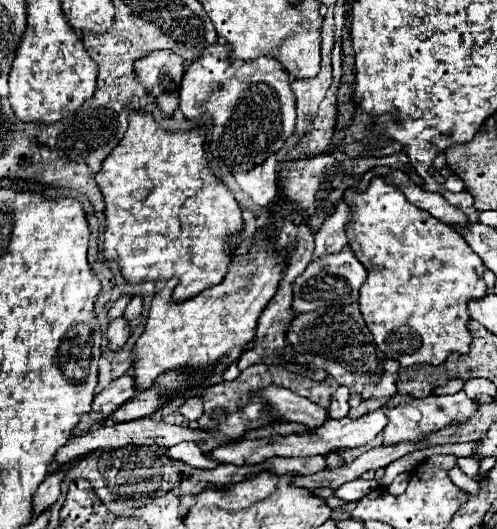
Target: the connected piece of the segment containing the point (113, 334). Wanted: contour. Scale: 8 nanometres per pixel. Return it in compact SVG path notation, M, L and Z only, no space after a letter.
M122 318L112 320L112 322L108 324L108 328L106 328L106 338L108 338L110 344L124 346L126 340L130 338L130 328L128 328L126 320L122 320Z

